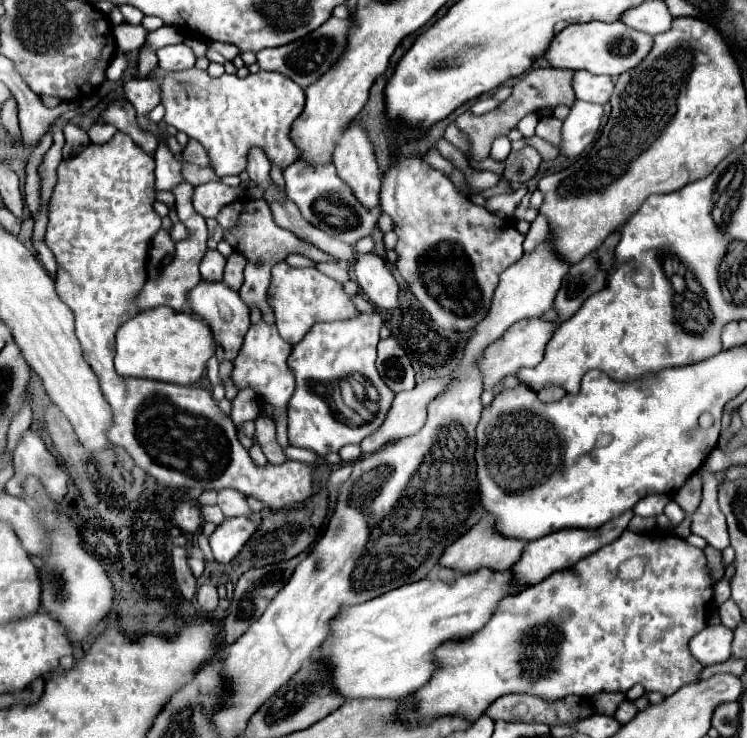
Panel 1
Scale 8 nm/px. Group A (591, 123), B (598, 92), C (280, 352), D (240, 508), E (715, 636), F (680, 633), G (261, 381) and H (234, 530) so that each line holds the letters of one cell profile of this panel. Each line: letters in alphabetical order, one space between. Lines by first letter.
A
B
C G
D
E
F
H

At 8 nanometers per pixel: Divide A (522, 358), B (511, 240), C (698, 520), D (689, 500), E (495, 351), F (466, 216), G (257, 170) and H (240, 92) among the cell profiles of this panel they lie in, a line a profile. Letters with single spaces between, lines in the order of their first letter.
A E
B F
C
D
G
H

